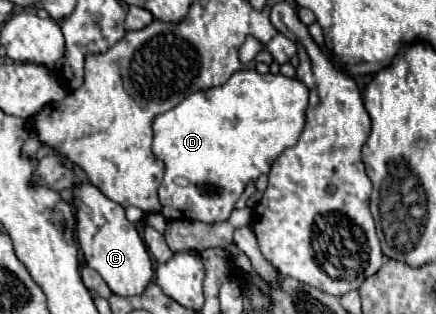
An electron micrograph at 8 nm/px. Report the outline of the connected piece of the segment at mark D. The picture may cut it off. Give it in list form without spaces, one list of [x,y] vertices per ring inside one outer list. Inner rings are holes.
[[[240,70],[232,78],[206,92],[190,94],[170,112],[156,116],[154,120],[154,154],[164,160],[166,174],[160,186],[162,216],[166,220],[200,220],[206,224],[224,222],[232,214],[232,208],[250,180],[258,180],[260,174],[268,174],[272,162],[290,146],[294,146],[306,124],[308,88],[282,74],[258,74],[256,70]]]

